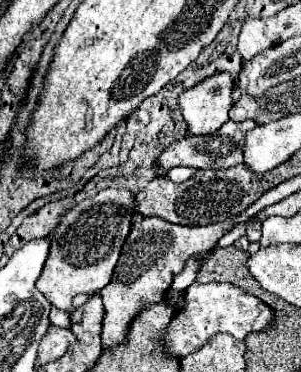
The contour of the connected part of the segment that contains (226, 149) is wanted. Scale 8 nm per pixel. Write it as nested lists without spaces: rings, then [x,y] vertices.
[[[228,120],[220,130],[216,130],[214,134],[208,136],[188,136],[182,140],[172,142],[172,146],[168,146],[162,156],[160,156],[160,170],[158,176],[166,176],[166,172],[172,166],[190,166],[190,168],[230,168],[236,164],[242,164],[244,160],[244,136],[248,130],[256,128],[254,120],[244,120],[244,122],[234,122]]]

